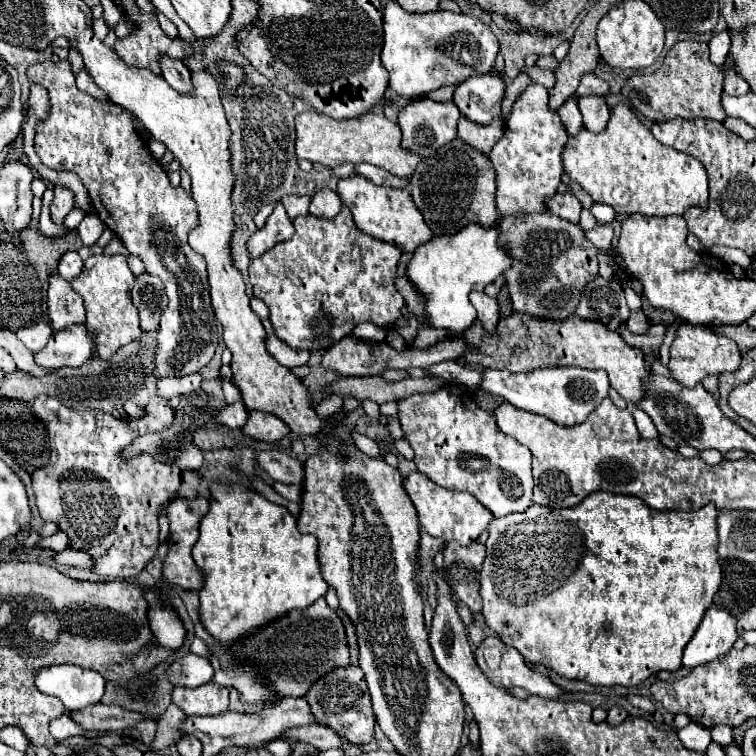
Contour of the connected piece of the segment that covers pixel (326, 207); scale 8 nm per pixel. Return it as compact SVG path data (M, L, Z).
M330 189L318 191L310 203L310 213L316 217L322 217L322 219L336 217L340 213L340 209L342 209L340 197L336 191L330 191Z

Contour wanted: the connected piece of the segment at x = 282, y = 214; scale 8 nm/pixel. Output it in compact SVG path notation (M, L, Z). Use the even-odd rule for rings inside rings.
M276 203L272 215L268 217L266 225L262 229L258 229L250 241L248 241L248 251L250 251L250 259L256 259L260 257L262 253L266 253L268 249L272 249L276 243L280 241L286 241L294 235L294 227L292 227L292 221L288 219L286 215L286 209L280 203Z

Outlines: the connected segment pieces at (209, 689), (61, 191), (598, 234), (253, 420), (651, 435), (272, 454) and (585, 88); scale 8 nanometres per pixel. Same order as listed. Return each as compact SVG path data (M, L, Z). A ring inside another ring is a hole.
M214 681L196 689L174 687L172 701L186 715L216 715L228 711L228 689Z
M56 185L54 187L54 201L50 205L50 211L52 211L52 221L54 223L62 223L64 217L74 209L74 195L66 189L66 187L60 187Z
M598 223L594 229L584 231L584 233L588 235L590 241L594 241L594 245L596 245L598 249L608 251L608 241L612 239L612 225L608 225L608 223Z
M248 411L248 421L242 425L242 433L256 439L256 441L274 443L274 441L280 441L284 435L288 435L290 429L276 415Z
M634 409L632 411L632 415L634 415L634 419L636 419L636 427L638 427L638 433L644 437L644 439L658 439L658 429L654 427L654 423L652 423L652 419L644 413L644 411L640 411L640 409Z
M256 451L258 465L270 473L270 477L284 485L298 485L304 483L304 467L294 457L282 451Z
M586 73L580 81L576 95L578 97L582 97L582 95L602 95L602 97L606 97L606 95L610 95L610 85L604 79L596 77L594 73Z

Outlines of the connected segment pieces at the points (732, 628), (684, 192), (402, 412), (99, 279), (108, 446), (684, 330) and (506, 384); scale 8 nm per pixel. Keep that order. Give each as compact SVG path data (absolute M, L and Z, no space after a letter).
M710 605L692 641L684 649L684 667L698 667L728 653L738 639L736 617L728 607Z
M624 103L612 109L608 127L602 133L582 129L576 137L570 137L562 159L570 179L580 183L596 203L610 205L616 213L668 217L682 215L690 207L706 209L708 205L708 175L704 165L692 159L692 155L662 145Z
M444 385L430 393L414 393L398 401L398 419L406 433L410 447L414 449L414 463L420 473L430 477L436 485L450 491L468 491L474 495L486 509L492 511L494 517L504 517L508 513L526 511L532 505L532 473L530 463L532 455L526 445L520 445L514 437L502 433L496 425L494 415L486 413L478 407L472 397L472 391L462 385Z
M92 255L90 265L84 269L80 277L72 279L72 289L82 295L84 307L86 307L86 329L96 339L96 349L100 359L110 359L122 345L128 345L132 341L142 341L142 329L140 329L140 317L138 309L134 307L130 299L130 291L134 285L134 275L128 269L124 255Z
M40 395L34 401L34 411L48 429L48 439L52 445L52 455L46 467L32 473L32 489L36 497L36 507L44 521L58 525L58 531L68 535L68 547L76 551L86 551L94 561L94 573L102 577L132 579L146 563L154 557L158 549L158 515L176 493L182 483L182 473L176 465L166 465L150 455L138 455L132 459L120 459L120 451L132 443L132 439L160 431L174 421L174 411L164 403L146 405L146 415L142 419L128 417L128 421L118 419L110 413L98 409L72 409L56 401L54 397Z
M684 323L678 327L674 343L670 347L668 369L672 371L672 377L678 383L682 383L684 387L694 387L706 375L720 375L726 371L736 371L740 365L740 359L742 357L740 357L738 345L732 339L718 339L708 327Z
M546 367L520 375L502 369L488 369L484 371L482 389L504 397L518 409L544 415L558 425L570 427L582 423L602 403L602 399L608 395L610 385L604 371L580 369L580 367Z

